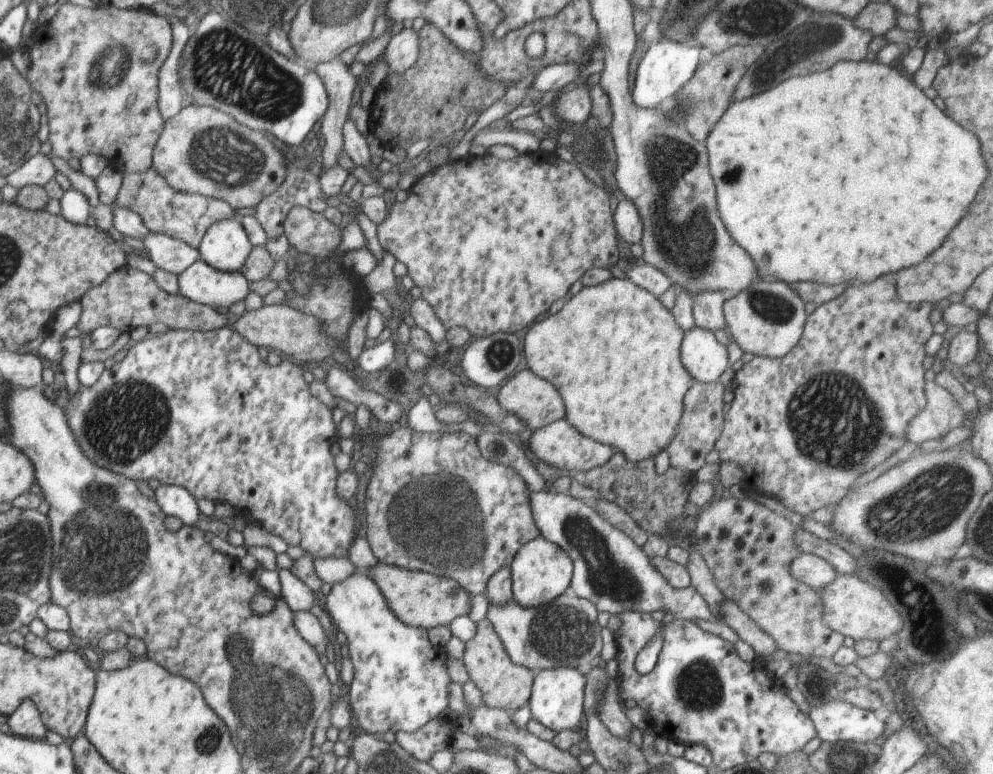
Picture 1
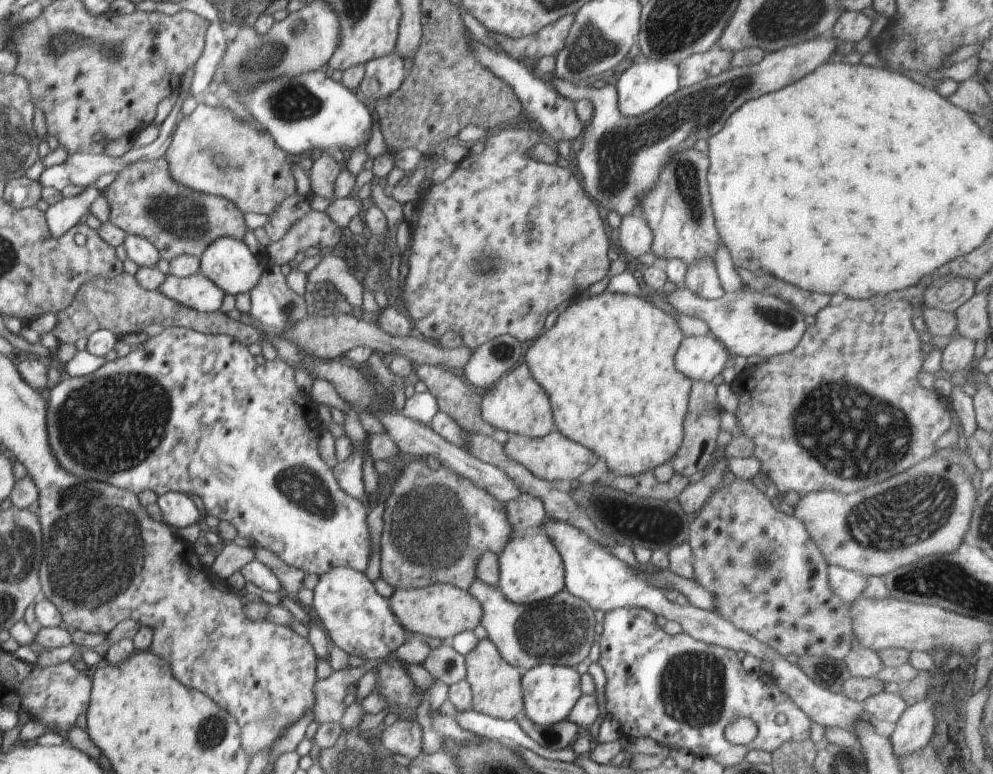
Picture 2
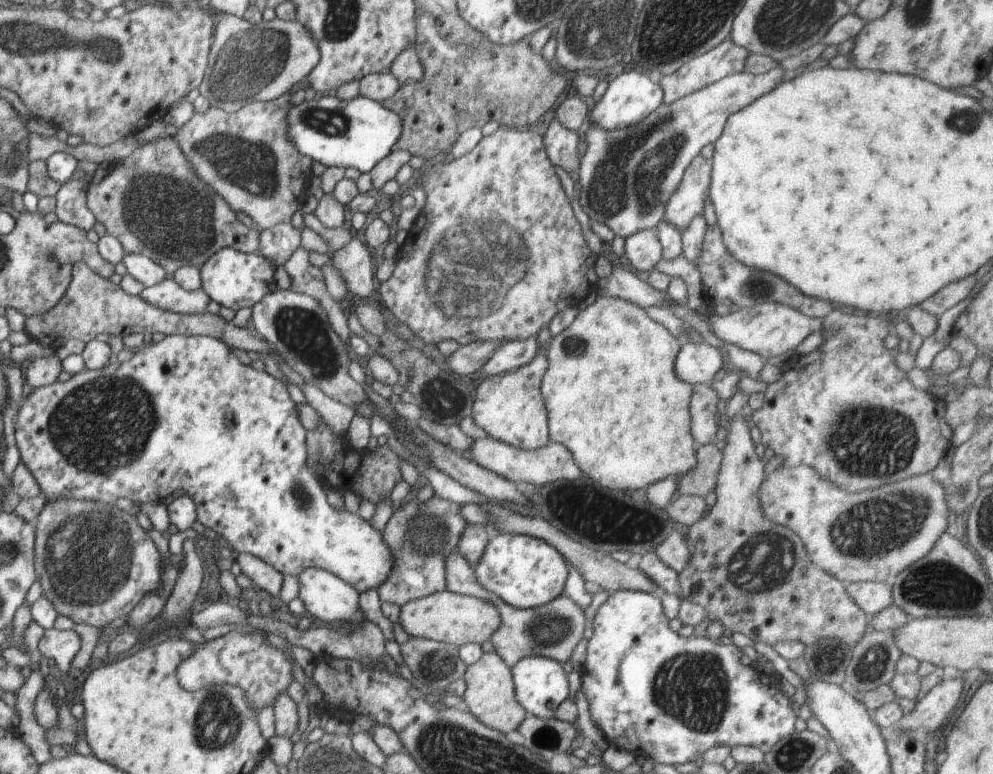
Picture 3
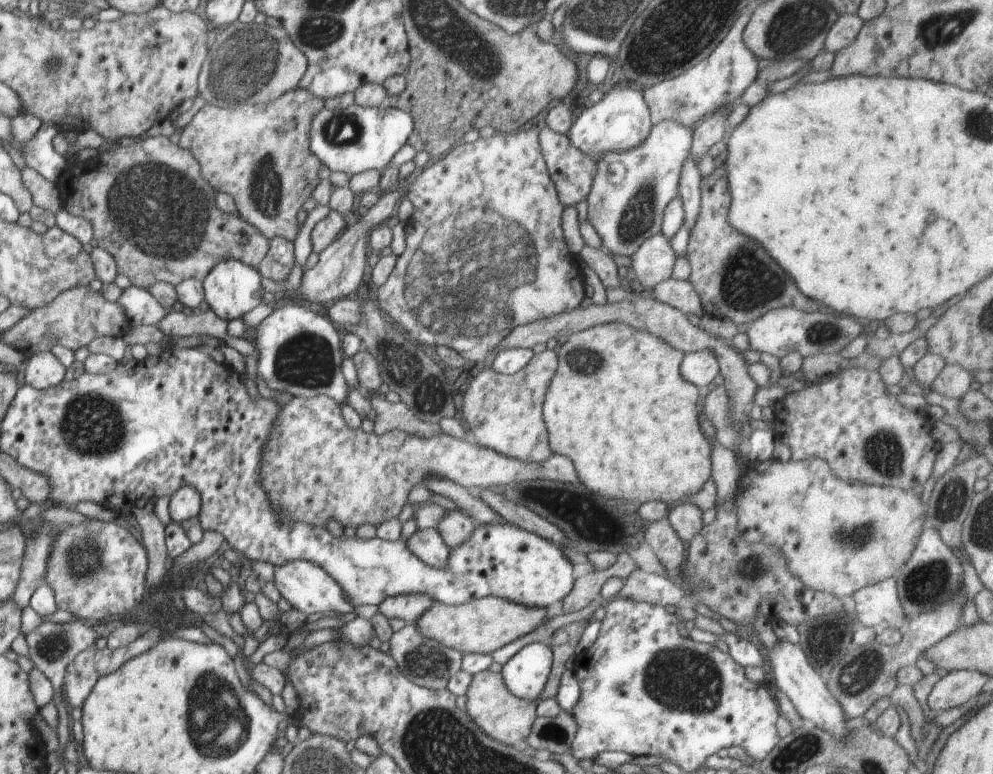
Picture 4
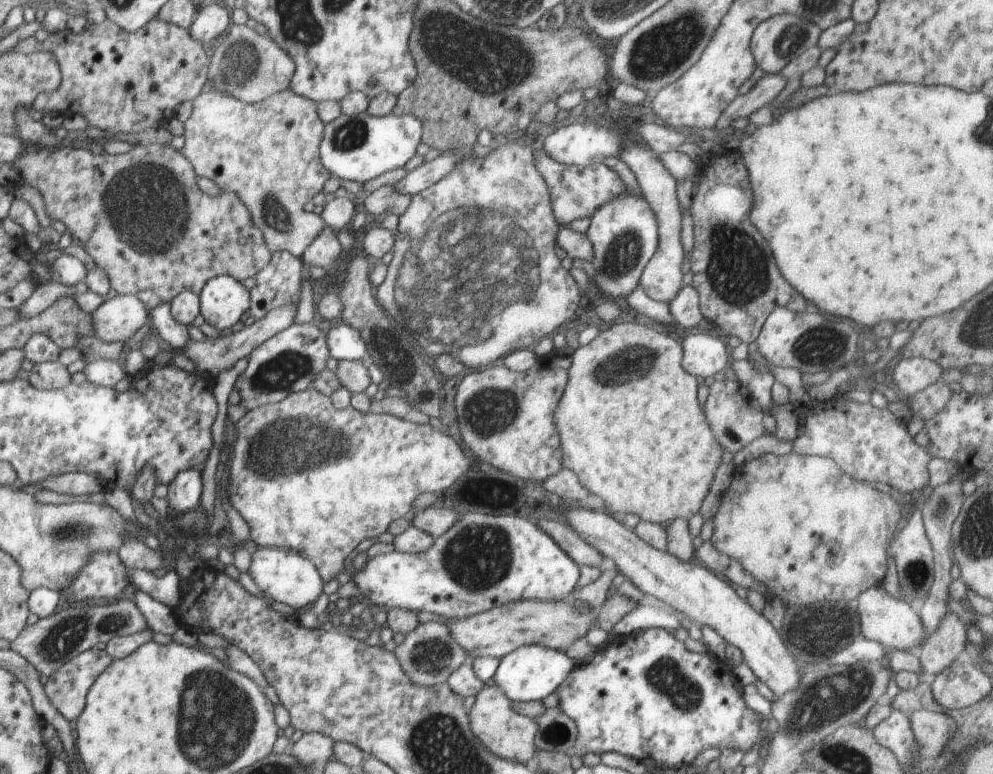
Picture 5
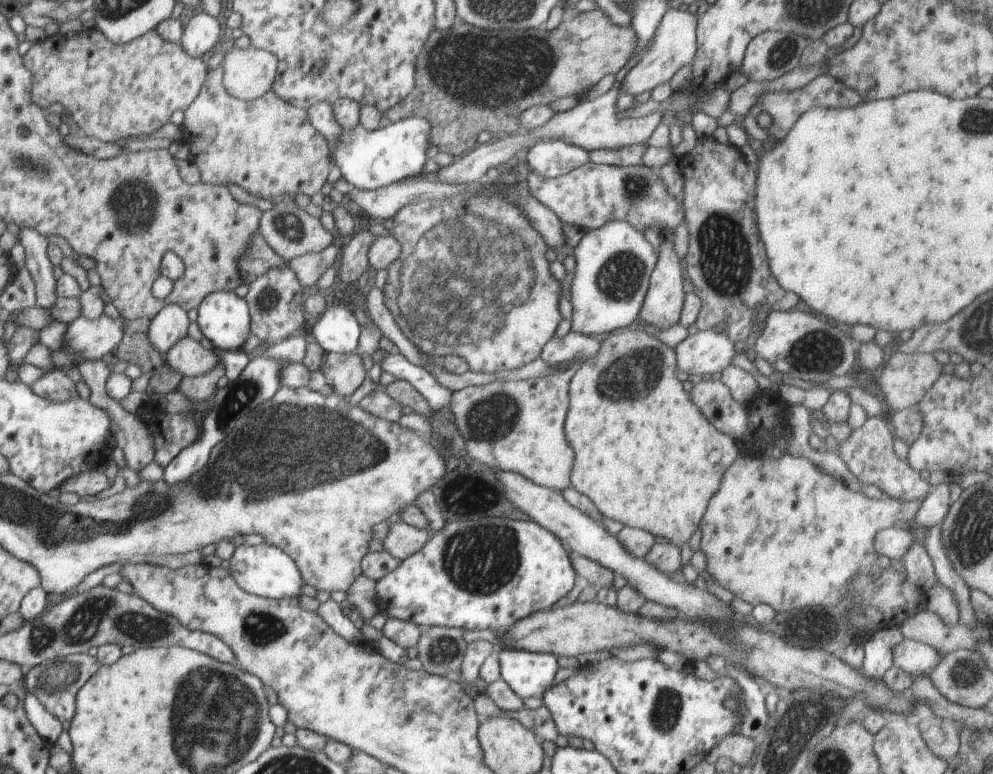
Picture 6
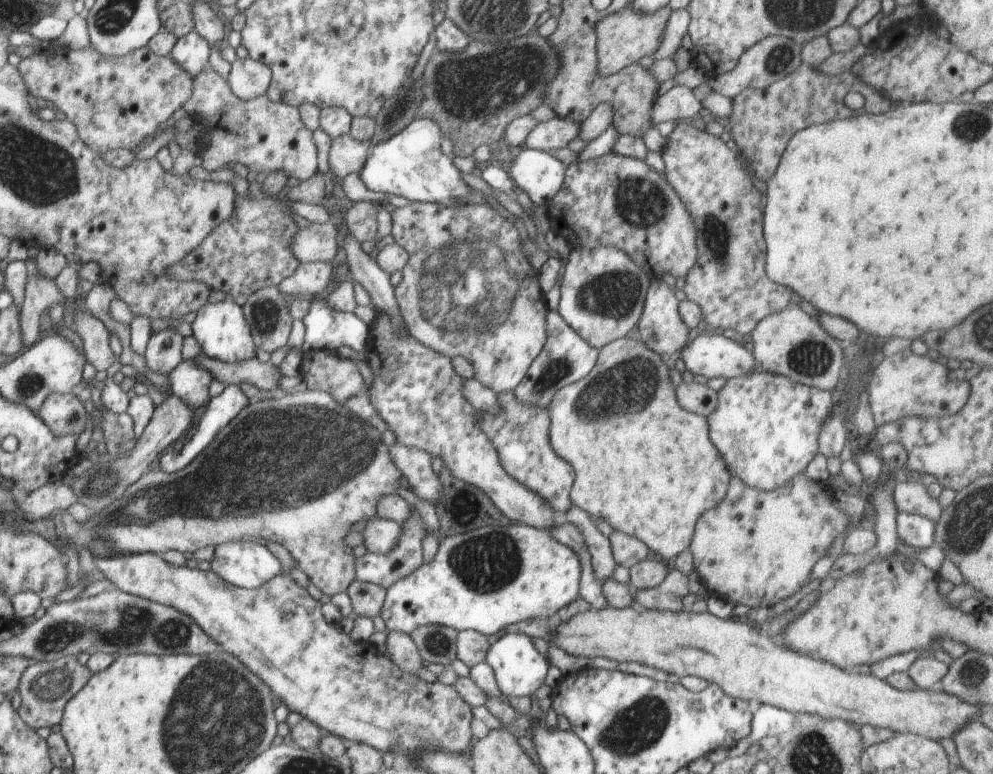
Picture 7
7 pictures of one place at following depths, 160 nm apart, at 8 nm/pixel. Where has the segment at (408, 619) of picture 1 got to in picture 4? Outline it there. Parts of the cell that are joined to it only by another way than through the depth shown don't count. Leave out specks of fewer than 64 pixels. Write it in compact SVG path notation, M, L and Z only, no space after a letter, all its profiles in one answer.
M484 597L461 605L434 603L419 619L417 627L428 637L466 653L491 655L520 636L534 632L548 616L546 607L529 607L498 597Z

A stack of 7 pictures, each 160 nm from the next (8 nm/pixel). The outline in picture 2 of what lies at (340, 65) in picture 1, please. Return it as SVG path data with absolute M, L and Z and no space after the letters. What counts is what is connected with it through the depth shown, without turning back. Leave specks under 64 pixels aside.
M323 151L322 157L315 160L312 168L309 170L311 194L318 194L322 198L328 198L331 203L336 200L335 180L341 171L339 162L331 158L330 155L332 153L330 151Z

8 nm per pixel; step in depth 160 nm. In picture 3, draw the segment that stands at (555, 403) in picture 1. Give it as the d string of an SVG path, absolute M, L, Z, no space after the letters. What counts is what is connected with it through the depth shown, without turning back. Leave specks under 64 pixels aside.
M544 349L523 367L515 371L490 375L478 383L474 392L471 416L487 436L510 446L527 451L538 450L550 444L547 410L541 393L541 382L548 368L548 359Z

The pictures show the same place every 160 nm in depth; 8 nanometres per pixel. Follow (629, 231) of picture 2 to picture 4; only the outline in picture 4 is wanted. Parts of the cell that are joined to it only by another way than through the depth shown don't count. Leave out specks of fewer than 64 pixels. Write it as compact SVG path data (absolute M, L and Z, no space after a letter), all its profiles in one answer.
M662 233L649 238L630 257L636 279L643 288L654 288L671 278L676 253Z

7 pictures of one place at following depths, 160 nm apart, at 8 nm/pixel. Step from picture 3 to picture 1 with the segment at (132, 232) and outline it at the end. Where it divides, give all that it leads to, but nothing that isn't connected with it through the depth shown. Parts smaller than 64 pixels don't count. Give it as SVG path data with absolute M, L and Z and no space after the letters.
M153 166L144 172L124 174L115 204L138 215L148 231L184 241L195 249L210 226L224 219L239 219L235 216L236 209L226 201L174 190Z

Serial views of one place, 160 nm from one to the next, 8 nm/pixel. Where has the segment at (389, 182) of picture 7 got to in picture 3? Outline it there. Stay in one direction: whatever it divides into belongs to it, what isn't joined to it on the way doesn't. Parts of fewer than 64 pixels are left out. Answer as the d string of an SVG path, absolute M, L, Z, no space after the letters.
M334 92L317 95L312 100L304 100L300 105L292 108L289 106L288 116L289 141L298 152L305 154L312 160L318 160L327 167L352 167L357 168L362 173L369 173L376 164L386 158L397 147L403 132L403 119L385 104L362 96L345 101L338 98Z

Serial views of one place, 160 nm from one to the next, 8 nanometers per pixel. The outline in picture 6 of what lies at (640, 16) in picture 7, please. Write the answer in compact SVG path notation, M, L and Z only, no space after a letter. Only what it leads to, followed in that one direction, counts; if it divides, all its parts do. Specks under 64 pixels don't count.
M594 8L592 11L580 13L579 16L572 18L566 22L562 21L557 28L547 31L544 27L538 29L517 30L515 32L498 32L498 30L482 30L460 20L457 20L455 25L448 30L434 30L425 42L422 52L418 55L417 65L415 66L415 86L407 97L404 97L398 105L392 106L388 110L388 118L395 123L399 119L405 119L412 116L427 118L431 122L431 146L438 146L440 151L447 151L448 154L454 156L463 156L466 152L471 151L478 145L477 138L480 134L484 134L484 130L492 136L511 136L514 132L521 131L520 115L530 107L538 105L549 105L550 102L558 100L565 96L580 96L582 92L588 90L599 80L602 80L607 74L617 74L620 72L626 63L633 58L636 53L636 31L632 26L619 26L612 23L612 20L602 9Z

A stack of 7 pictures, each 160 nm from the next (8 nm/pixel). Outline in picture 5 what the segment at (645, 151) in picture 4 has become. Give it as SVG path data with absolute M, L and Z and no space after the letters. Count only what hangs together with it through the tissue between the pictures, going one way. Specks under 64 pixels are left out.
M627 190L616 199L601 206L591 218L585 235L593 247L591 260L596 275L590 280L598 286L605 301L619 301L626 305L626 296L638 288L644 267L659 245L657 218L645 197L636 198Z

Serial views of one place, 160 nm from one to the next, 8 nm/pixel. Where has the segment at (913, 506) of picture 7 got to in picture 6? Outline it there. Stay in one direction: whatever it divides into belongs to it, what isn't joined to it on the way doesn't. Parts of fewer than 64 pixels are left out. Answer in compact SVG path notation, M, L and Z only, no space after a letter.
M868 417L863 426L852 430L852 435L844 444L830 442L825 449L837 452L848 470L864 485L878 486L885 496L899 501L924 499L931 490L927 478L916 472L907 460L900 460L894 453L894 434L889 417Z

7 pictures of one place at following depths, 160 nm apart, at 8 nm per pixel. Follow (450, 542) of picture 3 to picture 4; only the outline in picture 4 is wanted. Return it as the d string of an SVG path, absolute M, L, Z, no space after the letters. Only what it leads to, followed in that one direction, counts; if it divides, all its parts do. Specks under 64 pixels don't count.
M400 595L385 598L379 604L379 611L388 620L402 618L406 623L416 623L417 619L434 604L430 597L424 595Z

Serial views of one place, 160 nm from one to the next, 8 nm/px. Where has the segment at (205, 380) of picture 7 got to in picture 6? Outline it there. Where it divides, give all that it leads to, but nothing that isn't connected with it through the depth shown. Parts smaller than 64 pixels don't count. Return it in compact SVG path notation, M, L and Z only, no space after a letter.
M186 336L166 354L166 362L182 377L199 377L209 373L221 362L214 350L204 348L199 341Z

